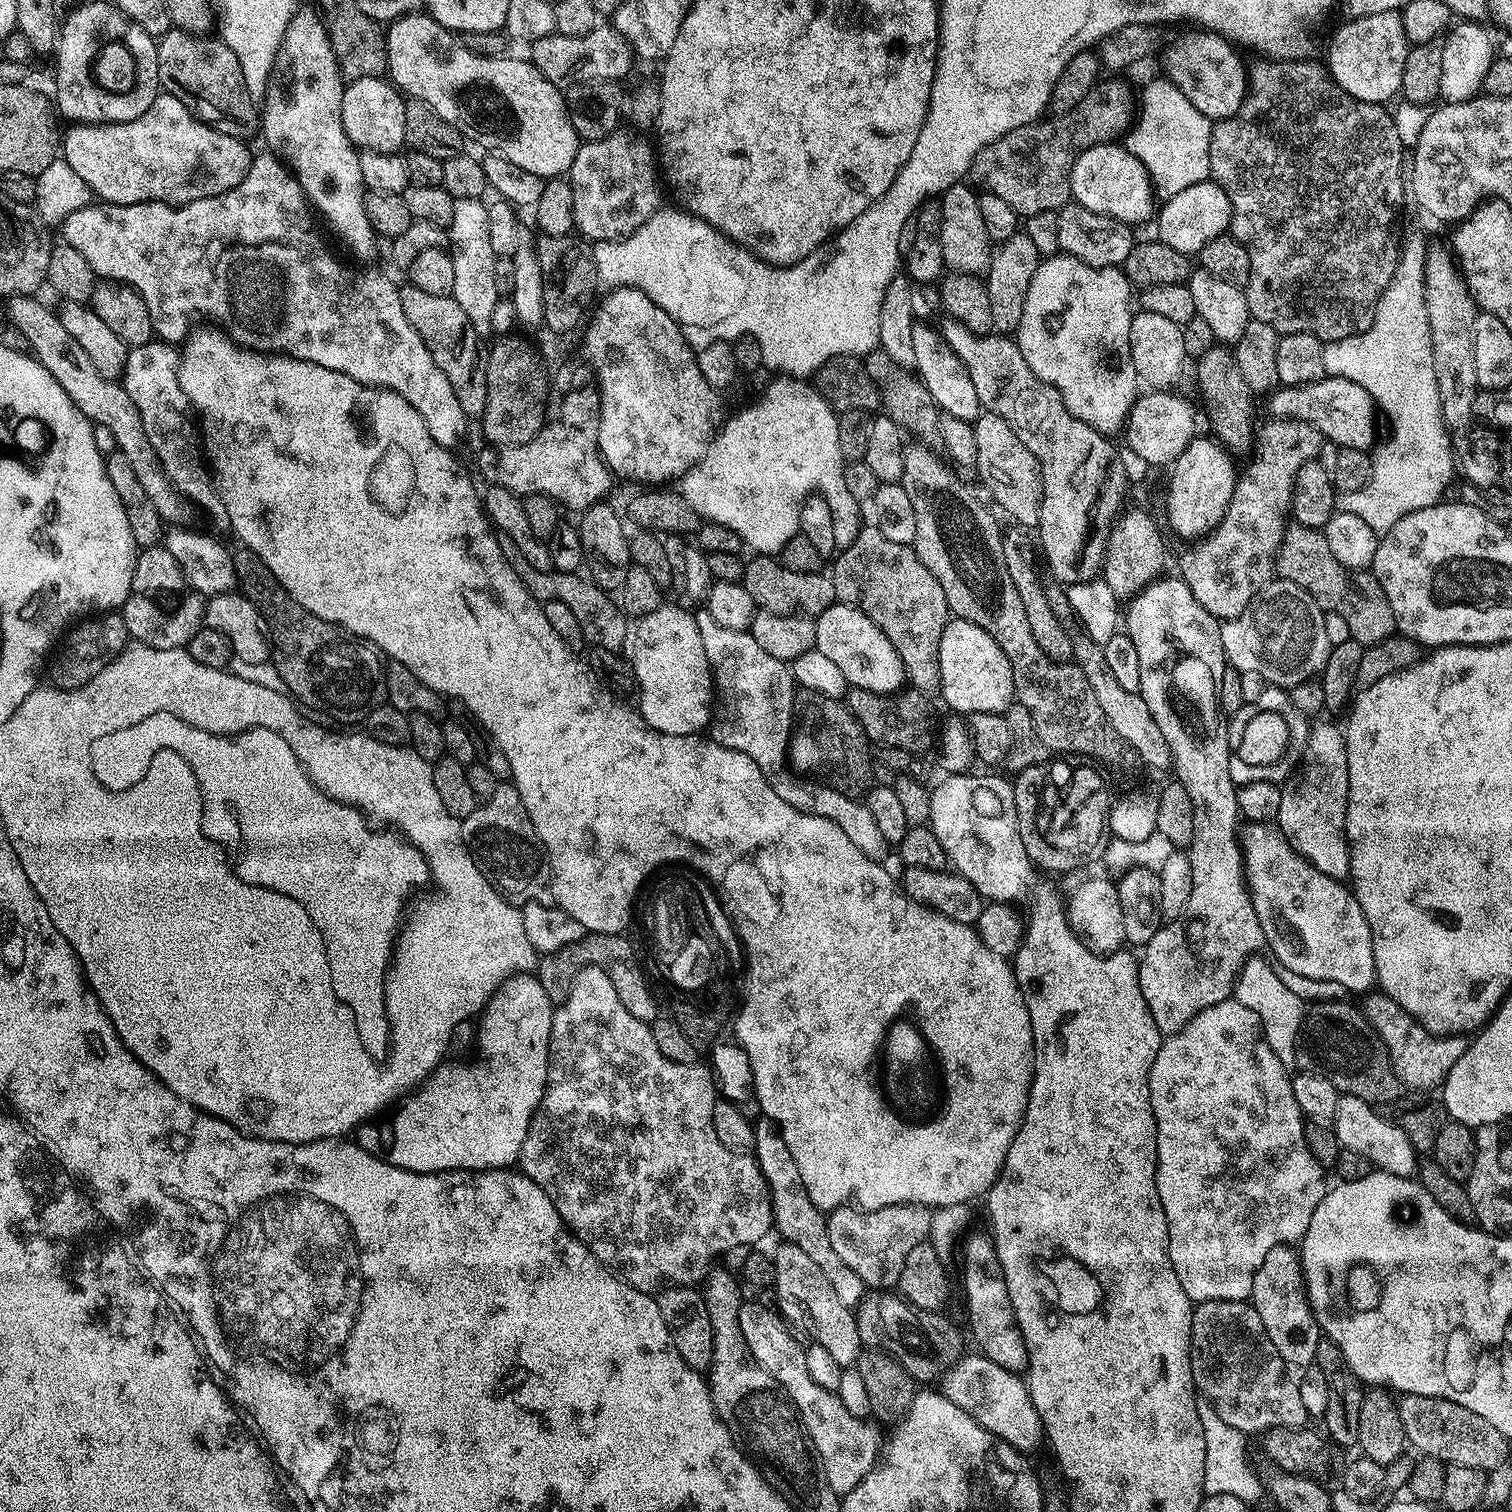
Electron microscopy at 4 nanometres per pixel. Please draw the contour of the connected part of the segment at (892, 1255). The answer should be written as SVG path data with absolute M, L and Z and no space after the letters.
M895 1204L878 1210L865 1210L859 1206L833 1208L826 1216L830 1246L834 1246L838 1258L842 1258L842 1262L846 1262L846 1266L850 1266L850 1270L854 1270L854 1274L858 1274L858 1278L862 1278L862 1282L869 1289L892 1290L899 1285L902 1265L905 1264L910 1250L929 1239L932 1213L933 1209L923 1204Z

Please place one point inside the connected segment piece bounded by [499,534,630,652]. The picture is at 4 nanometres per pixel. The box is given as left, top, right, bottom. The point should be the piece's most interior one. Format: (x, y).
(604, 623)

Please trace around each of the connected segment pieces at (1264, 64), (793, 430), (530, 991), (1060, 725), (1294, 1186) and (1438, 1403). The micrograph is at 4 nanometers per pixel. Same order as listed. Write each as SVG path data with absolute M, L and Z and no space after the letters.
M1256 58L1253 64L1247 65L1248 92L1238 110L1230 118L1213 123L1210 134L1210 176L1230 198L1232 207L1232 227L1230 235L1250 254L1250 278L1244 288L1248 314L1251 319L1266 322L1274 326L1277 334L1289 332L1314 334L1322 341L1350 338L1355 332L1365 332L1371 324L1378 298L1396 273L1397 253L1392 253L1392 207L1399 202L1406 192L1406 180L1400 177L1400 171L1406 168L1406 148L1400 141L1400 132L1387 112L1385 105L1360 101L1352 97L1338 82L1332 79L1329 69L1323 63L1315 64L1312 58L1298 60L1277 60L1275 58Z
M776 378L776 381L761 394L760 400L754 401L750 408L744 409L737 416L732 416L729 420L727 417L723 421L718 434L712 438L712 444L708 447L707 454L692 469L684 473L679 481L678 491L681 496L686 498L688 505L705 521L721 524L722 526L730 526L730 530L734 530L734 534L738 534L741 545L745 549L753 548L751 551L756 554L779 554L786 546L786 542L790 542L790 538L797 536L800 531L800 507L804 505L806 497L819 492L821 496L836 498L836 507L832 511L834 514L834 542L837 549L843 550L848 548L858 538L862 527L862 521L860 521L862 504L861 501L854 498L854 494L850 494L849 488L846 487L844 478L845 463L842 450L838 450L838 416L832 405L820 395L819 391L811 383L805 382L803 379Z
M535 974L509 976L478 1017L480 1028L478 1024L474 1044L480 1047L480 1057L473 1064L451 1059L441 1062L423 1084L409 1091L399 1101L400 1105L395 1105L396 1113L388 1128L380 1129L376 1122L365 1122L355 1133L355 1143L370 1154L411 1172L486 1172L489 1168L515 1165L520 1159L522 1142L526 1142L526 1130L530 1130L530 1122L548 1085L553 1011L552 1000L546 998L546 990L542 990L542 982Z
M916 442L904 449L904 462L902 466L902 478L900 485L906 490L907 496L910 498L911 504L914 506L914 515L918 522L918 534L916 535L915 549L918 558L922 562L922 566L926 566L926 570L930 570L930 574L934 574L934 578L938 578L938 586L942 586L942 594L946 594L946 602L948 603L948 611L957 620L965 620L966 622L974 622L978 626L982 626L982 630L986 630L986 634L990 634L990 638L994 638L994 642L998 642L998 646L1002 646L1002 654L1006 654L1006 658L1010 658L1010 670L1014 674L1014 690L1016 691L1016 700L1022 706L1026 706L1026 710L1030 710L1030 718L1034 718L1034 730L1038 730L1038 738L1042 738L1042 742L1046 742L1049 753L1067 754L1072 758L1087 758L1089 761L1095 762L1097 765L1103 766L1109 773L1117 772L1120 776L1128 776L1132 772L1132 767L1137 767L1138 761L1136 751L1123 740L1118 734L1118 730L1114 730L1114 726L1110 726L1110 722L1106 722L1106 714L1102 714L1102 706L1098 706L1098 698L1094 694L1094 690L1090 686L1090 682L1086 682L1086 674L1082 674L1080 665L1075 662L1067 664L1059 664L1050 658L1046 658L1046 654L1042 654L1042 650L1038 647L1038 642L1034 642L1034 633L1030 630L1030 621L1026 618L1026 606L1022 606L1022 597L1018 595L1018 589L1014 586L1014 581L1010 579L1010 570L1006 570L1006 558L1004 557L1004 544L1000 540L1000 524L992 516L987 516L980 509L978 501L972 497L972 492L931 452L931 447L925 446L923 443Z
M1235 998L1218 1002L1214 1006L1206 1006L1182 1030L1173 1032L1171 1036L1161 1039L1158 1058L1154 1058L1154 1066L1150 1066L1148 1079L1148 1097L1156 1123L1156 1185L1158 1198L1162 1202L1162 1210L1166 1214L1168 1227L1168 1253L1174 1266L1174 1274L1178 1274L1178 1282L1182 1282L1182 1290L1193 1302L1202 1300L1248 1300L1252 1295L1254 1274L1258 1266L1262 1266L1262 1258L1270 1254L1280 1244L1289 1246L1303 1241L1306 1230L1310 1226L1310 1218L1314 1218L1314 1210L1318 1210L1318 1202L1322 1202L1326 1191L1324 1176L1326 1170L1316 1161L1314 1154L1306 1146L1304 1137L1304 1114L1294 1098L1292 1076L1278 1054L1270 1050L1264 1040L1264 1031L1260 1025L1258 1014Z
M1403 1395L1399 1405L1405 1439L1421 1455L1433 1457L1447 1465L1470 1466L1483 1472L1489 1472L1505 1461L1507 1440L1474 1410L1449 1399L1431 1398L1430 1395Z

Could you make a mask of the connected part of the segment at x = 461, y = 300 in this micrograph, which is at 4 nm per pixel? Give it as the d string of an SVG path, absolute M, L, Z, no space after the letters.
M454 199L454 222L446 230L450 241L450 251L454 262L454 290L452 297L466 310L466 318L484 334L490 329L490 313L502 298L502 293L494 283L494 262L496 255L490 247L490 233L486 222L488 204L483 199Z

